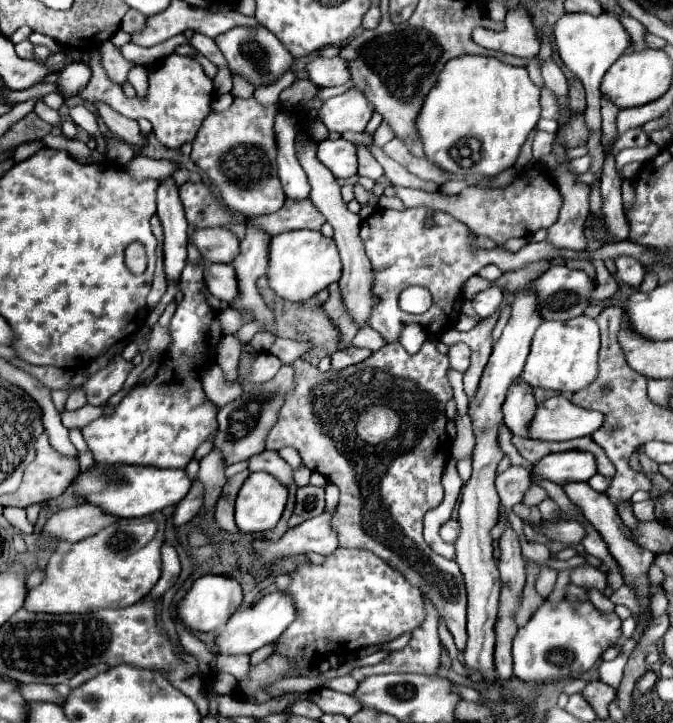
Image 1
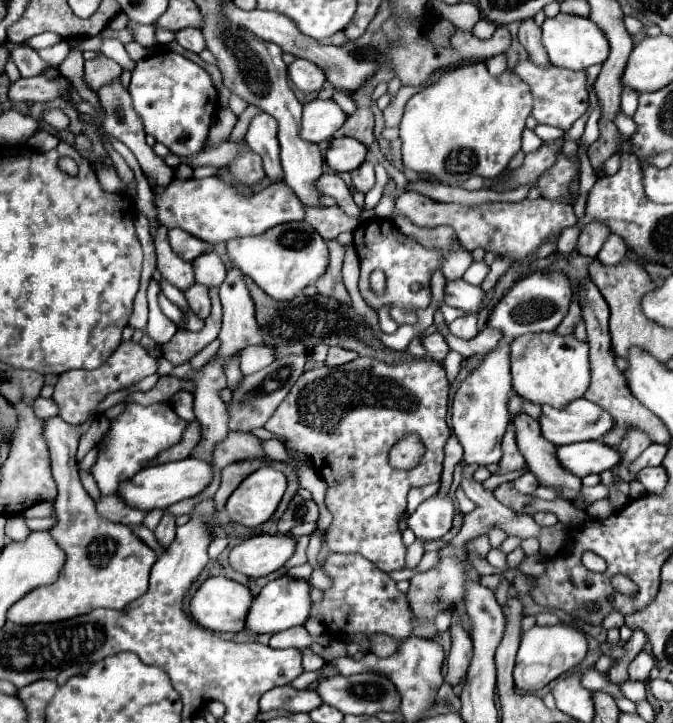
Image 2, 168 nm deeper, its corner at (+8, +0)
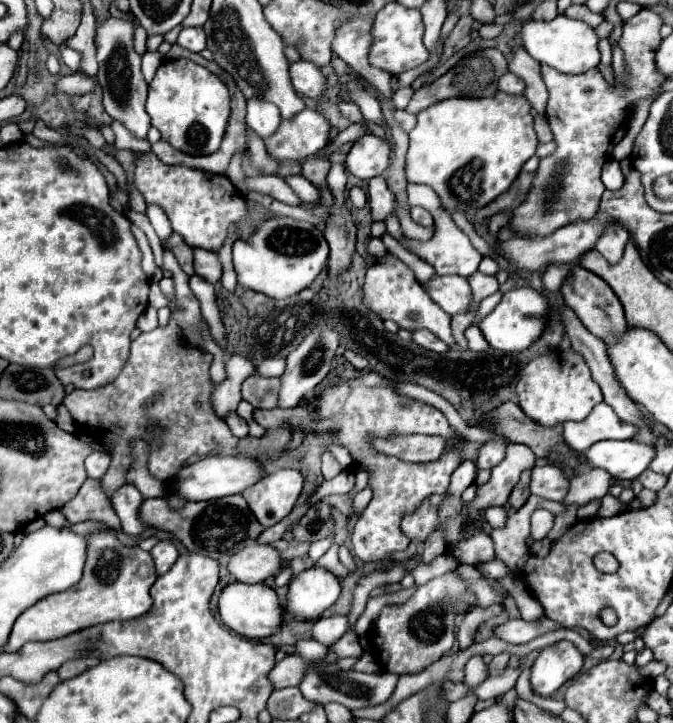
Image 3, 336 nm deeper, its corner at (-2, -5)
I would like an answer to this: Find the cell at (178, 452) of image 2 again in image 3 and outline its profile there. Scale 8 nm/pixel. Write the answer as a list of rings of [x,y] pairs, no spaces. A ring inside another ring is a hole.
[[[146,206],[146,216],[150,218],[162,246],[164,246],[164,268],[172,270],[172,280],[174,280],[174,302],[168,302],[157,283],[151,283],[148,303],[149,306],[159,309],[168,307],[171,310],[170,322],[166,328],[156,328],[148,334],[140,334],[132,342],[130,358],[118,378],[106,386],[100,386],[96,390],[80,390],[74,388],[70,394],[64,398],[64,406],[68,408],[70,416],[80,428],[88,430],[102,430],[100,438],[112,440],[114,454],[108,472],[102,476],[102,486],[106,494],[110,496],[116,488],[126,484],[124,474],[130,466],[130,456],[128,456],[128,442],[132,438],[150,438],[148,424],[156,422],[164,428],[160,442],[150,442],[150,458],[148,458],[148,470],[154,478],[158,480],[170,480],[182,466],[184,462],[194,456],[234,456],[240,438],[232,436],[230,428],[226,422],[222,422],[210,408],[210,392],[212,392],[212,382],[208,368],[212,364],[212,354],[208,354],[202,344],[200,344],[200,332],[198,332],[198,322],[200,322],[200,306],[192,290],[188,288],[188,274],[178,266],[178,260],[170,250],[166,250],[166,238],[172,234],[170,220],[166,218],[164,210],[160,206]],[[160,392],[160,400],[144,410],[144,402]]]

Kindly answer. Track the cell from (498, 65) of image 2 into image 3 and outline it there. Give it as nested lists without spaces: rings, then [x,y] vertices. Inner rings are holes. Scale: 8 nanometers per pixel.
[[[506,72],[506,74],[502,74],[500,80],[498,80],[498,88],[500,88],[502,92],[506,92],[506,94],[522,94],[522,92],[524,92],[524,82],[522,82],[522,78],[518,78],[516,74]]]

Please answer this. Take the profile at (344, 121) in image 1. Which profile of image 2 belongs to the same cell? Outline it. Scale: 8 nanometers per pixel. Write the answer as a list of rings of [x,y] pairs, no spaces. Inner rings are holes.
[[[314,99],[304,105],[300,137],[310,143],[330,141],[344,121],[346,121],[346,115],[336,101]]]

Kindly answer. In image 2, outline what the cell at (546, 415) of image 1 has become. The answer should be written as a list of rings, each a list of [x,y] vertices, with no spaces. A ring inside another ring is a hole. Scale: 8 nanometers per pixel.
[[[576,399],[564,409],[552,409],[550,405],[542,407],[540,427],[548,441],[554,445],[568,445],[578,441],[600,439],[614,425],[614,419],[600,405]]]

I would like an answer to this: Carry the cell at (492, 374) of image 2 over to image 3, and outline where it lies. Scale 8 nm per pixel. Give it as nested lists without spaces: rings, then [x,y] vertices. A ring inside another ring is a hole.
[[[500,436],[484,442],[484,444],[480,446],[480,450],[478,450],[476,466],[478,466],[480,470],[482,470],[482,468],[494,468],[494,466],[498,466],[498,462],[502,462],[502,458],[506,456],[506,446],[508,446],[508,442],[502,440]]]

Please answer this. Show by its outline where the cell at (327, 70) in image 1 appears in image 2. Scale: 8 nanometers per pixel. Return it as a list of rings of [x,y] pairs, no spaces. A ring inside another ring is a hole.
[[[294,59],[288,65],[288,77],[292,79],[292,83],[302,91],[302,93],[314,93],[320,91],[326,75],[318,65],[312,65],[306,59]]]

